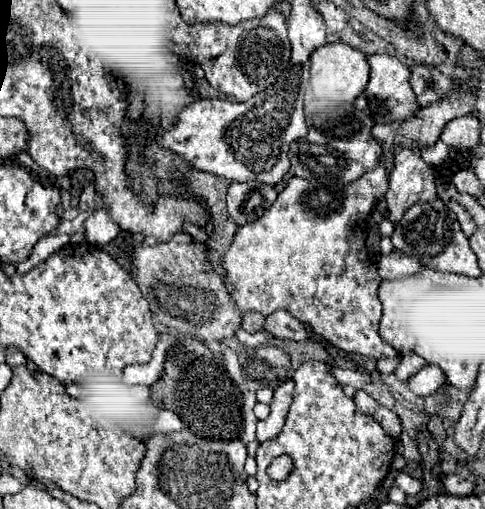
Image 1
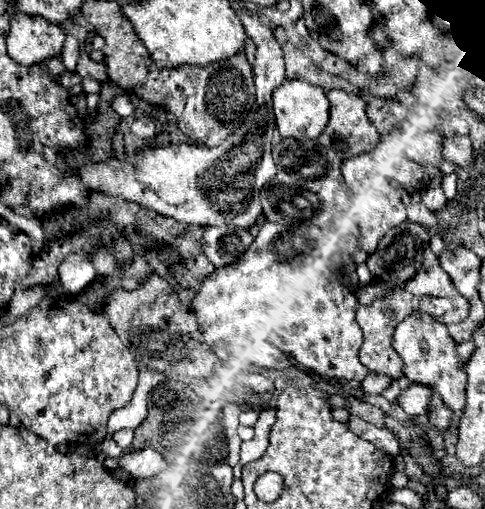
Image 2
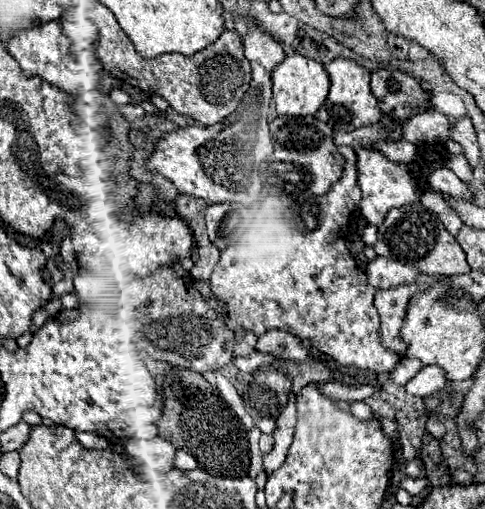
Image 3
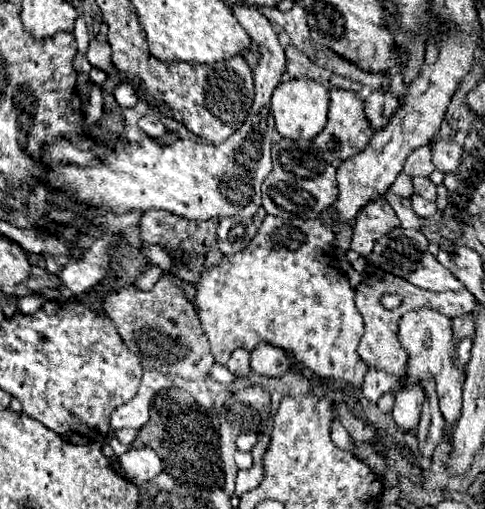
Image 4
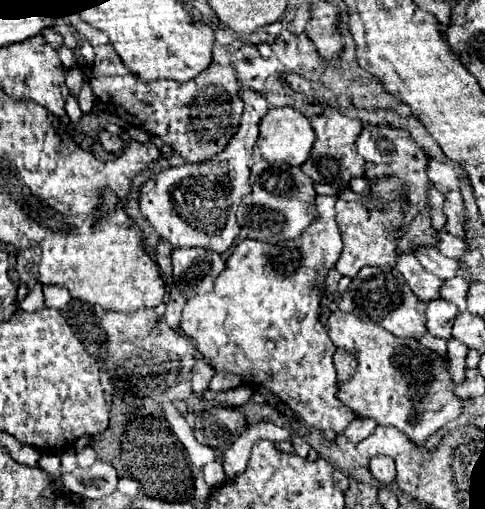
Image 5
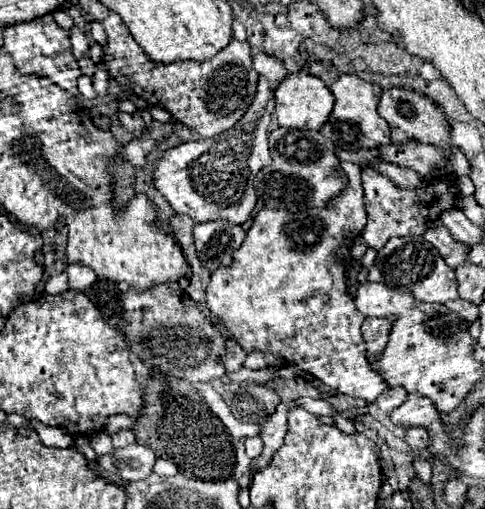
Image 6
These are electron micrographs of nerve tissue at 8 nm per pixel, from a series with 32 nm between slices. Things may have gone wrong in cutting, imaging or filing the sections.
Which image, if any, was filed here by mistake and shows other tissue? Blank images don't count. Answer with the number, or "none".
none

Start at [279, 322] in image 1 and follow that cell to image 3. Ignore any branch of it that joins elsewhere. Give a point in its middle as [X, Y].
[280, 343]

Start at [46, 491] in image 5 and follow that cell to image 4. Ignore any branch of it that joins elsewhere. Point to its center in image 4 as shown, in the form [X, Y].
[65, 496]

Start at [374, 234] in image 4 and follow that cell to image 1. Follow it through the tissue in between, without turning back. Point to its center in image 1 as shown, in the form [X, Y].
[412, 182]

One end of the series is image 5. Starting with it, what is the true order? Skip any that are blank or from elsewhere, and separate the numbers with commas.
5, 6, 3, 1, 2, 4

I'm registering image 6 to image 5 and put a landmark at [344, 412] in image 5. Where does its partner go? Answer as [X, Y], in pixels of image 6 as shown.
[375, 383]

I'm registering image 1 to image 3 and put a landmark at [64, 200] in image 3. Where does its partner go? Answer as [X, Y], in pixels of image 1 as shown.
[92, 153]

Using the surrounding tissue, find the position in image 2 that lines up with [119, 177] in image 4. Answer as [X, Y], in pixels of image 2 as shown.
[115, 175]

